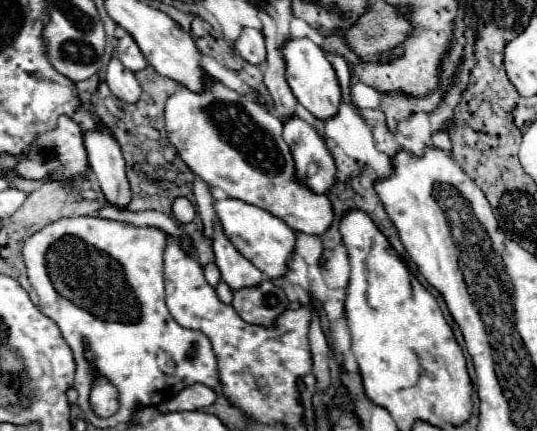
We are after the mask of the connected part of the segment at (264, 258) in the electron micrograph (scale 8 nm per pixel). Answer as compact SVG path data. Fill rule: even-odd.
M224 199L214 203L216 217L220 219L226 237L234 243L234 247L252 261L268 279L278 279L288 273L290 257L294 255L296 247L296 231L290 229L282 219L262 211L260 207L250 207L238 199Z

